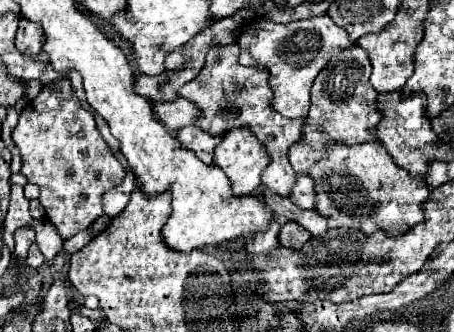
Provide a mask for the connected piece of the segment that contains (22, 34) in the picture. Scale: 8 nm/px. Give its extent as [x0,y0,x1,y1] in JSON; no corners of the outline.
[16,18,44,56]

